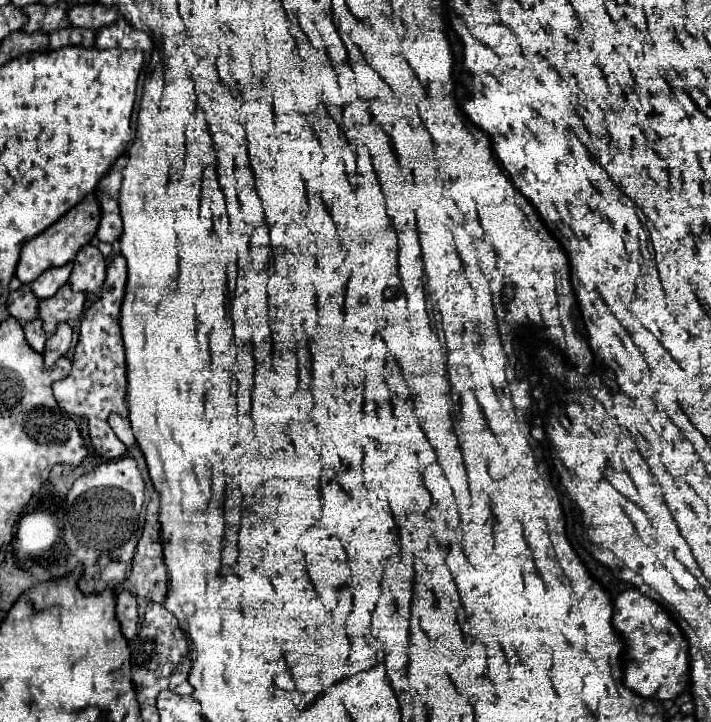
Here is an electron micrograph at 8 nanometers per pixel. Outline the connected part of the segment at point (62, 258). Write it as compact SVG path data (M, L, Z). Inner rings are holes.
M88 194L88 198L84 198L72 210L68 210L68 214L64 214L64 218L60 218L48 230L44 230L42 234L38 234L36 238L32 238L24 244L24 250L20 254L20 262L18 262L18 268L16 268L18 280L22 284L30 284L44 270L48 270L52 266L64 266L64 264L72 262L76 258L78 250L82 246L90 244L90 240L94 238L94 234L98 230L98 222L100 222L100 204L98 204L94 194Z

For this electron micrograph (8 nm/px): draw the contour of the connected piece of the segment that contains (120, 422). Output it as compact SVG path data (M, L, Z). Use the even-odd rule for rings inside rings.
M112 414L112 416L108 418L108 424L110 424L110 428L114 430L114 434L116 434L128 448L136 444L128 418L122 418L122 416L118 416L118 414Z

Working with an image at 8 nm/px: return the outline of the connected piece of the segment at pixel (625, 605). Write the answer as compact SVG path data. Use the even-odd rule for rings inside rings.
M636 588L622 592L614 600L614 616L612 624L618 634L624 638L624 646L628 646L628 658L624 658L624 686L636 692L642 698L658 698L658 700L674 700L688 686L688 642L678 628L678 624L668 616L668 612L654 600L644 598Z

